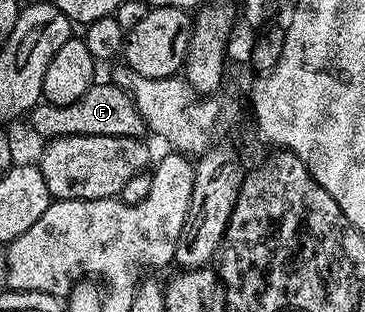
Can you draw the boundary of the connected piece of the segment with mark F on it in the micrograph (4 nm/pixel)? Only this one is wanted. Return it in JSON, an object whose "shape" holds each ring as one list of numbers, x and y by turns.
{"shape":[[110,83,91,85,81,99,73,99,68,105,40,103,29,114,35,133,42,139,68,137,69,135,117,135,118,137,142,138,145,133,143,116,127,91]]}

